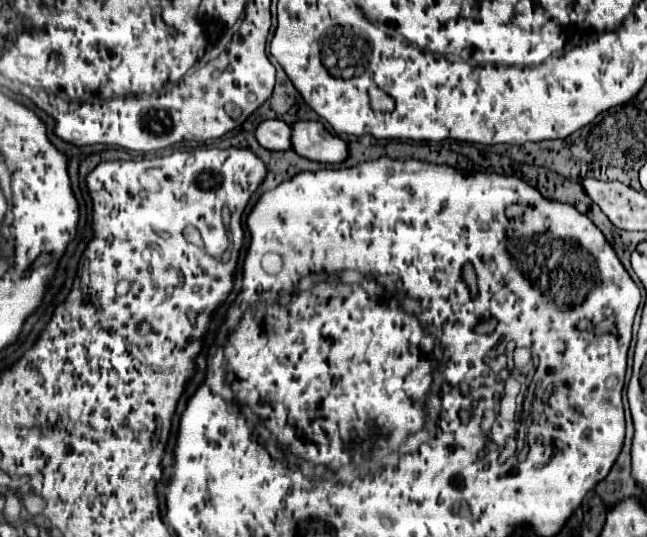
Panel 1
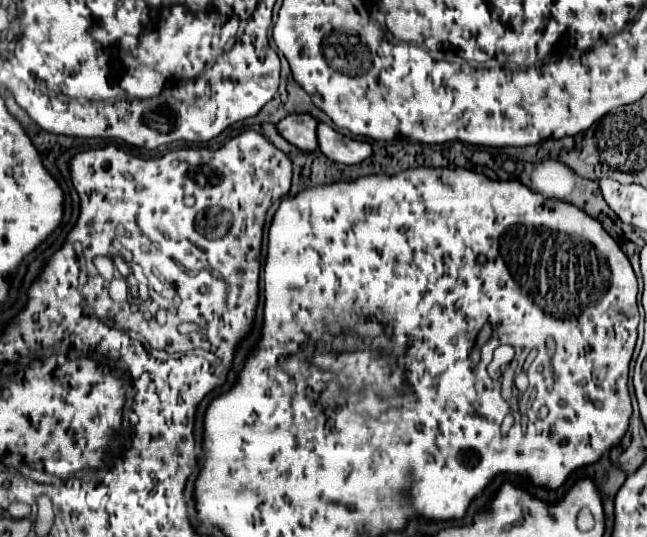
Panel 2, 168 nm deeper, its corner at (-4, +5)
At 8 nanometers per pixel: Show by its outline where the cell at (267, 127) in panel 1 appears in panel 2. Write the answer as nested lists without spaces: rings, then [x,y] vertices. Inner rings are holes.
[[[308,113],[288,115],[276,127],[278,127],[280,135],[286,141],[290,141],[292,145],[296,145],[298,149],[304,149],[304,151],[318,149],[318,137],[316,137],[318,119],[314,119],[312,115],[308,115]]]

